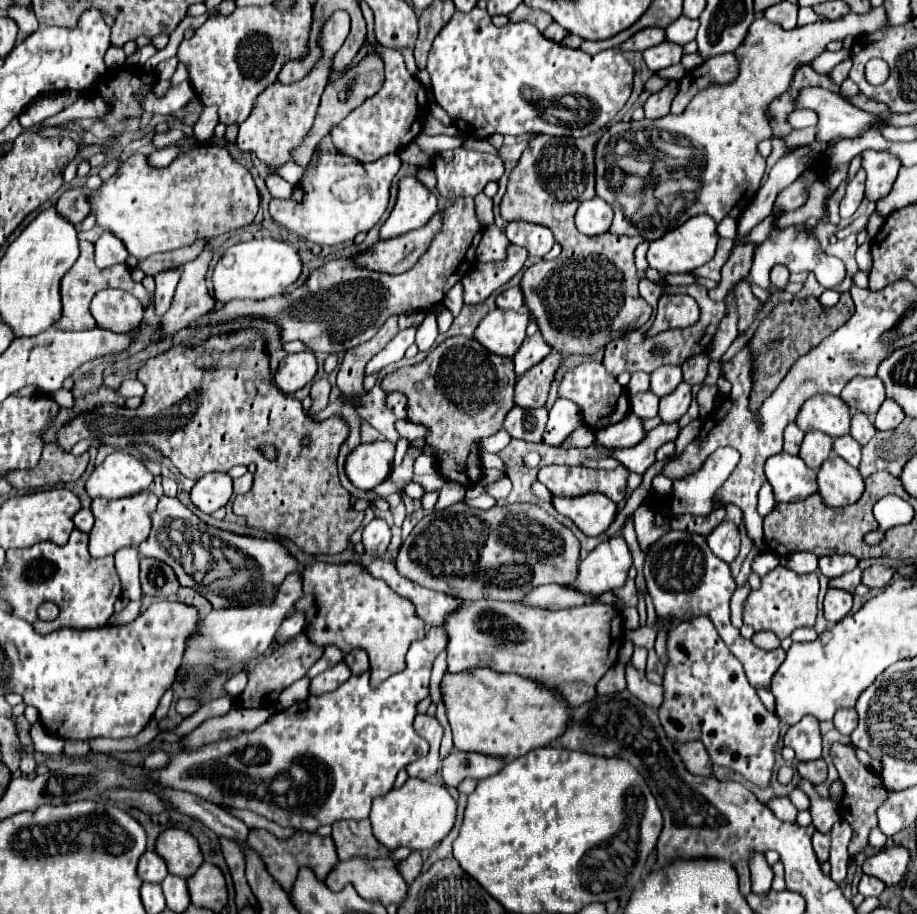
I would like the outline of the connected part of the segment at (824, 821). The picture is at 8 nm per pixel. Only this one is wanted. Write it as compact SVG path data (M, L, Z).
M800 781L800 789L810 797L812 805L810 805L810 813L812 813L812 823L820 833L828 833L832 829L832 825L836 821L840 821L840 813L838 813L838 805L830 799L822 799L818 797L814 785L810 785L810 781Z

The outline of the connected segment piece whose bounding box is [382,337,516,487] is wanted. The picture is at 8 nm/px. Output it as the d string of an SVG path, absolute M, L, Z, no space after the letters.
M448 337L442 345L434 347L422 363L398 369L394 375L382 379L384 389L400 391L406 395L408 399L406 419L424 425L428 429L426 443L432 445L436 451L436 469L440 477L450 483L460 483L462 487L472 487L484 477L480 463L480 439L490 437L502 429L506 413L514 407L514 383L516 373L512 359L492 353L490 363L490 351L484 349L476 339L468 337Z

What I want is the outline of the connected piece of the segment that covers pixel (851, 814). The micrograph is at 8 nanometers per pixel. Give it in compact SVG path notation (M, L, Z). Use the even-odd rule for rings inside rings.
M834 743L830 747L830 759L832 759L834 767L838 769L840 781L844 785L844 797L840 801L840 807L842 807L842 811L848 817L842 817L842 819L848 821L852 825L852 829L854 829L854 837L852 837L852 843L850 843L850 853L856 855L858 851L862 851L868 845L868 833L870 833L870 829L874 829L878 825L878 821L876 821L876 809L884 803L886 789L884 789L880 777L874 775L870 769L866 769L858 761L852 743Z

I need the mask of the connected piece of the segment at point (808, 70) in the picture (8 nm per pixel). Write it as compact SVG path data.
M802 63L794 71L794 77L792 77L792 83L790 83L792 91L800 91L800 89L806 89L806 87L822 87L822 89L828 89L836 95L840 93L840 87L828 75L822 75L818 71L814 71L812 63Z

